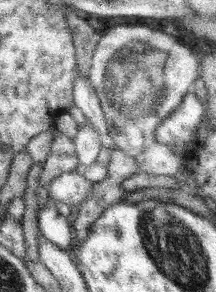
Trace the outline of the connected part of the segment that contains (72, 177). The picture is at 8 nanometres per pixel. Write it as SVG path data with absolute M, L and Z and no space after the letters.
M72 170L52 178L47 185L47 190L53 201L57 200L68 205L79 205L89 196L92 186L92 181Z

